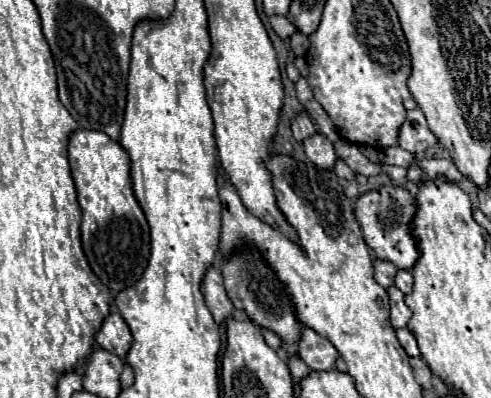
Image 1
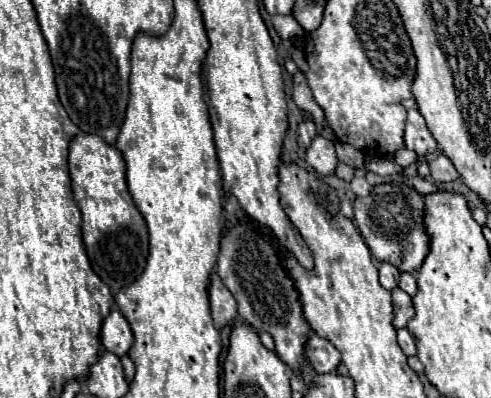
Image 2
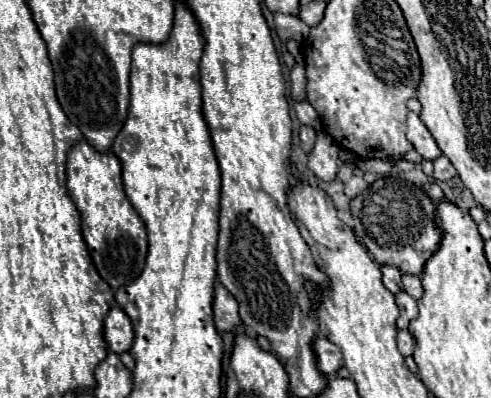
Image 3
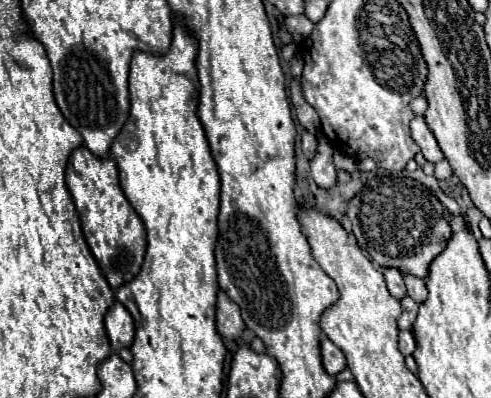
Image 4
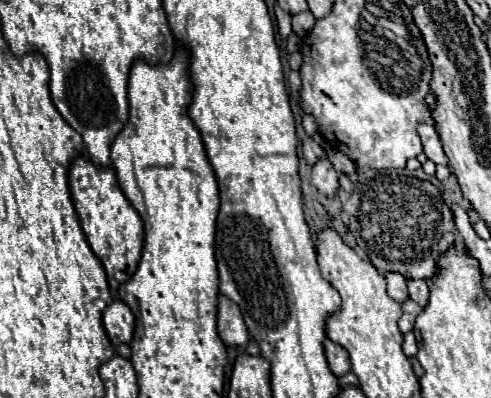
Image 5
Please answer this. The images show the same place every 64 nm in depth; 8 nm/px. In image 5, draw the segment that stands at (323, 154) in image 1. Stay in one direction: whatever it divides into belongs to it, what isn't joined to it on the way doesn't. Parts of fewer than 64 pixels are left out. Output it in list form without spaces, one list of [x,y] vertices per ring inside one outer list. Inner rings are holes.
[[[328,158],[320,160],[314,164],[312,168],[312,184],[318,188],[320,194],[328,196],[328,198],[334,198],[338,194],[338,172],[334,170],[334,166],[330,164]]]

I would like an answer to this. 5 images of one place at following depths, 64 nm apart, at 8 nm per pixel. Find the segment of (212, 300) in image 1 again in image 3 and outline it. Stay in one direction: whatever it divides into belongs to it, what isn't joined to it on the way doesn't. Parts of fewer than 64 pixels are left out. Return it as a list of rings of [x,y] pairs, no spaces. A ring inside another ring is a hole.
[[[216,282],[216,294],[214,294],[214,322],[218,332],[232,332],[240,326],[238,302],[220,282]]]

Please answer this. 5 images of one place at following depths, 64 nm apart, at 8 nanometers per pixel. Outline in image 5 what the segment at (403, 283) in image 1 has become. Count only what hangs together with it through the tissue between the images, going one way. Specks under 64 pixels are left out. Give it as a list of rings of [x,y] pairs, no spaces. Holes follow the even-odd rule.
[[[408,280],[408,292],[410,298],[418,304],[418,306],[426,306],[428,304],[428,296],[430,296],[430,288],[426,284],[426,280]]]

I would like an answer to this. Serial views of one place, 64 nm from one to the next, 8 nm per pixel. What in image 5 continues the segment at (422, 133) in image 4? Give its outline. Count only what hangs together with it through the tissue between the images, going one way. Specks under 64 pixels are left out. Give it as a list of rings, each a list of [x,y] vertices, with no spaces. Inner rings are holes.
[[[420,124],[420,126],[418,126],[418,134],[420,134],[420,138],[422,138],[424,154],[426,154],[432,162],[448,166],[448,158],[446,158],[444,150],[442,150],[440,136],[438,136],[436,128],[434,128],[434,126],[430,126],[430,124]]]

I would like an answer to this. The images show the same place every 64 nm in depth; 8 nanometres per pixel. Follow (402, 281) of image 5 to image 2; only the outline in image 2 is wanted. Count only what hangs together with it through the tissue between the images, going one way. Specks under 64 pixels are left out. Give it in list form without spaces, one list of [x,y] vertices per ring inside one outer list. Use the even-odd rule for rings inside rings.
[[[380,262],[378,264],[378,274],[380,274],[380,284],[386,288],[386,290],[394,290],[398,284],[398,276],[400,276],[400,270],[388,262]]]

